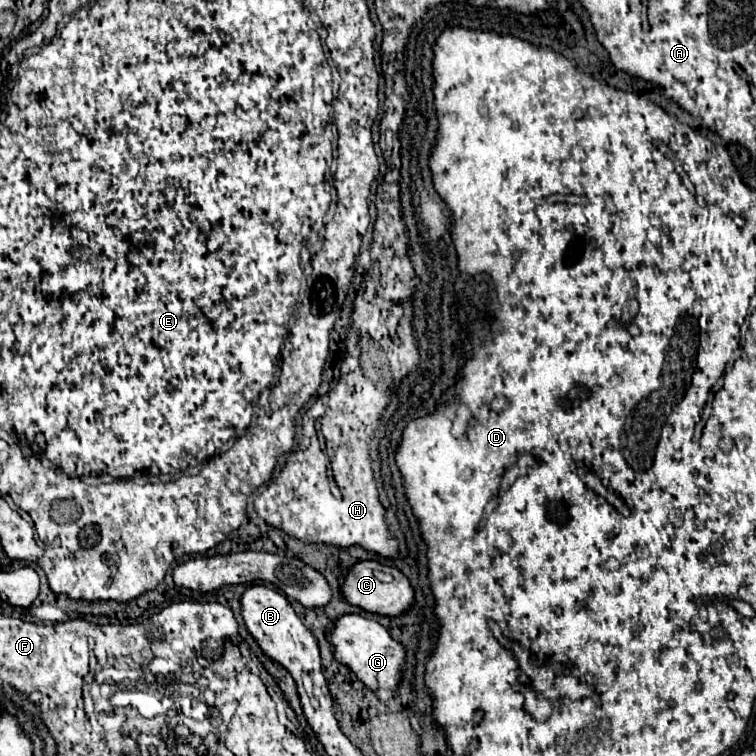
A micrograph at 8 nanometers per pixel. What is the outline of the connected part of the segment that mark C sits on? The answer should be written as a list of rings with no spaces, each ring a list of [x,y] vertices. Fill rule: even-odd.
[[[360,561],[352,569],[348,569],[344,583],[340,585],[340,591],[342,591],[342,597],[350,605],[360,607],[368,613],[378,613],[378,615],[388,615],[388,617],[400,615],[414,601],[414,593],[412,593],[408,577],[400,569],[382,565],[378,561]]]

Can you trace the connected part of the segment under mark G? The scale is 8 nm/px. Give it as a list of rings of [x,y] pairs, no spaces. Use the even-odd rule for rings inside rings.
[[[354,613],[342,615],[338,617],[336,625],[326,633],[326,639],[330,641],[336,659],[340,659],[340,663],[354,671],[366,687],[370,687],[372,691],[382,687],[388,691],[396,691],[400,669],[404,665],[404,647],[398,641],[394,641],[380,623]]]

